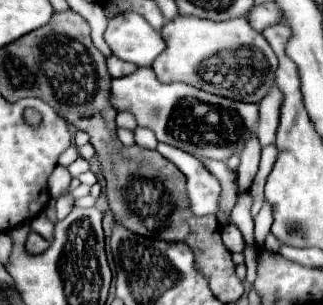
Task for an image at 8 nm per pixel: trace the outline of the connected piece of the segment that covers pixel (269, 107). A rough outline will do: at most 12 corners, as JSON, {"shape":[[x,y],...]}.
{"shape":[[275,87],[259,101],[257,137],[275,141],[283,93]]}

